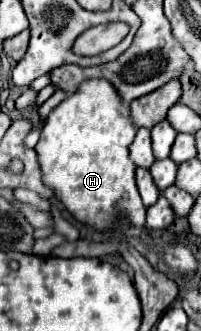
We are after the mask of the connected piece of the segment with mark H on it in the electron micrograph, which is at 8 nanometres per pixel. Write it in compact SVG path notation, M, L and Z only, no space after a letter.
M90 78L80 82L74 94L68 94L46 118L46 124L40 132L40 140L36 144L36 152L40 158L40 168L44 168L44 180L52 190L56 190L56 198L68 208L68 212L98 230L110 228L118 214L128 212L132 226L144 228L146 224L146 208L140 200L136 188L136 164L130 160L128 146L134 142L136 128L130 118L130 106L120 98L118 90L106 78Z

